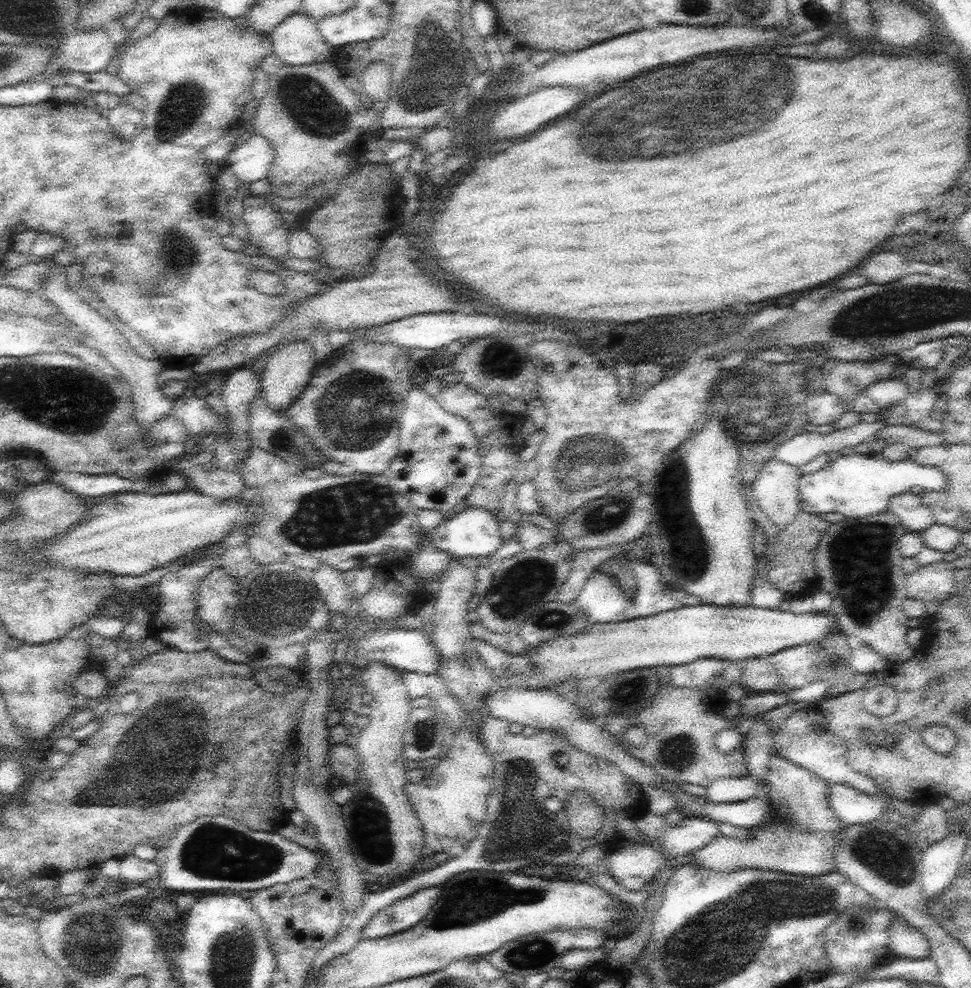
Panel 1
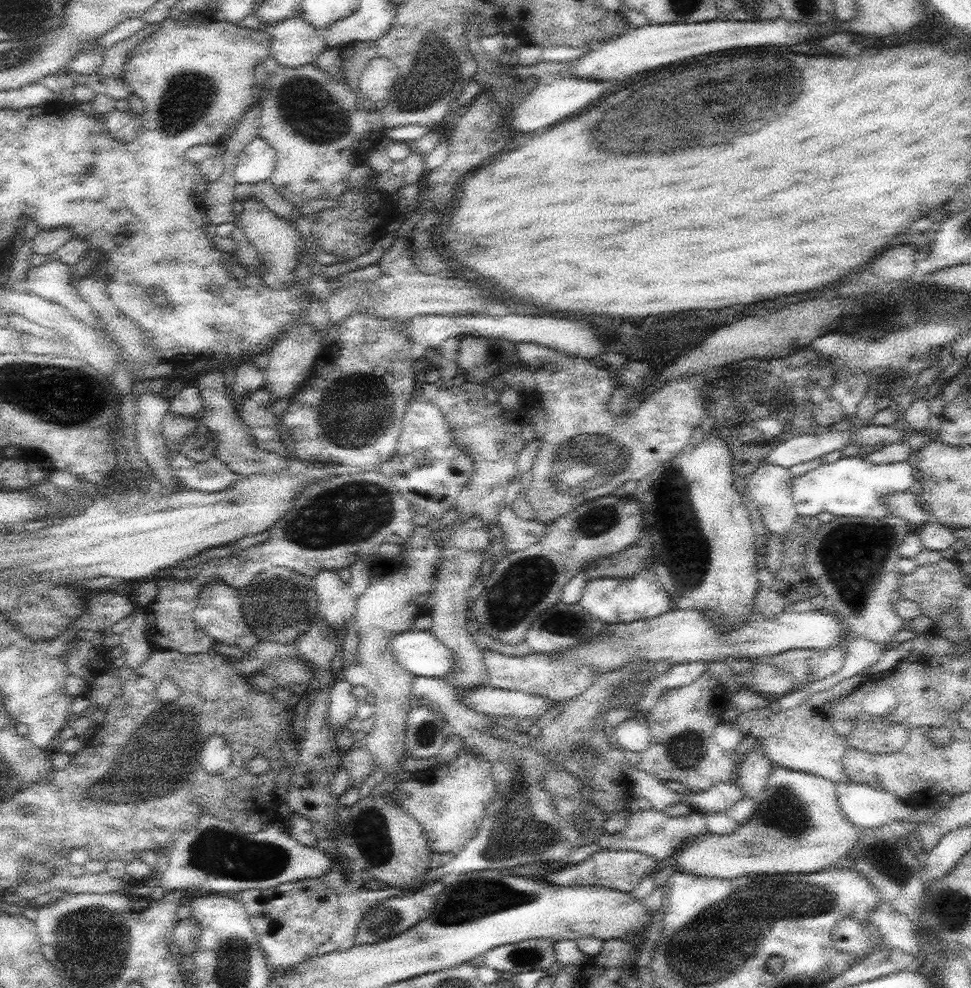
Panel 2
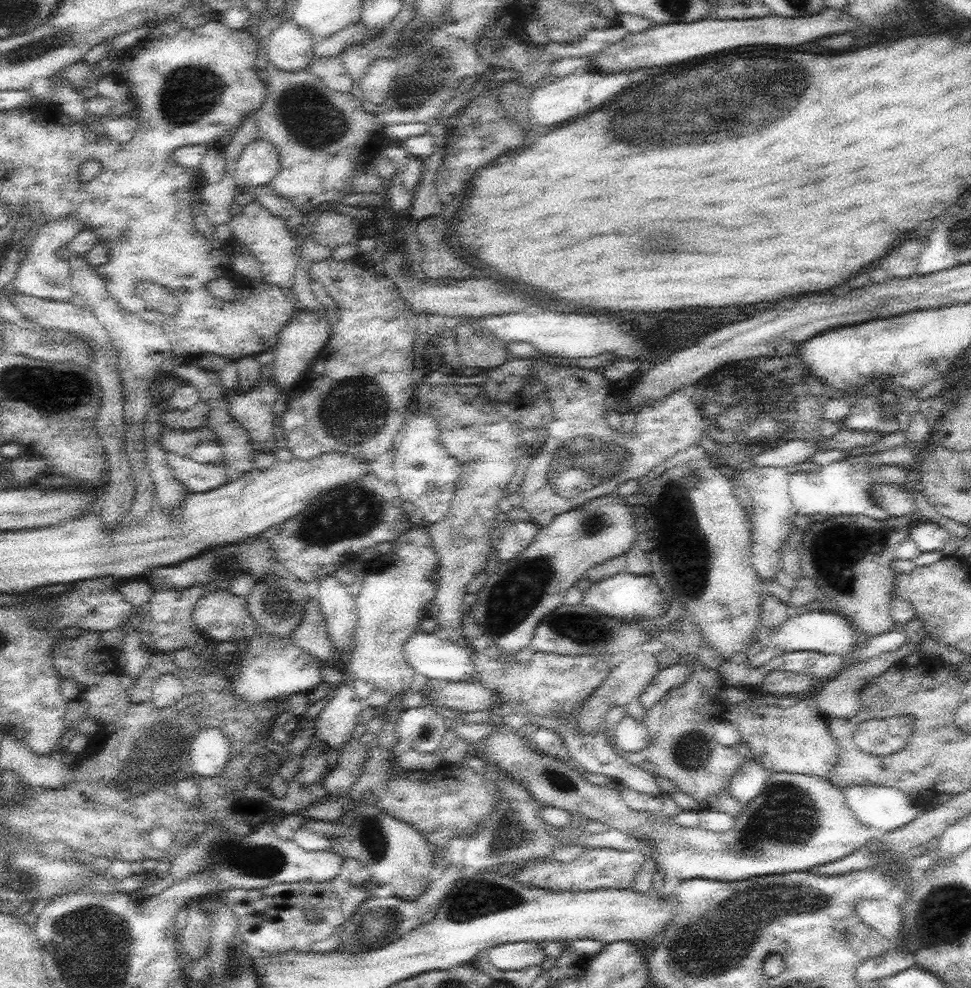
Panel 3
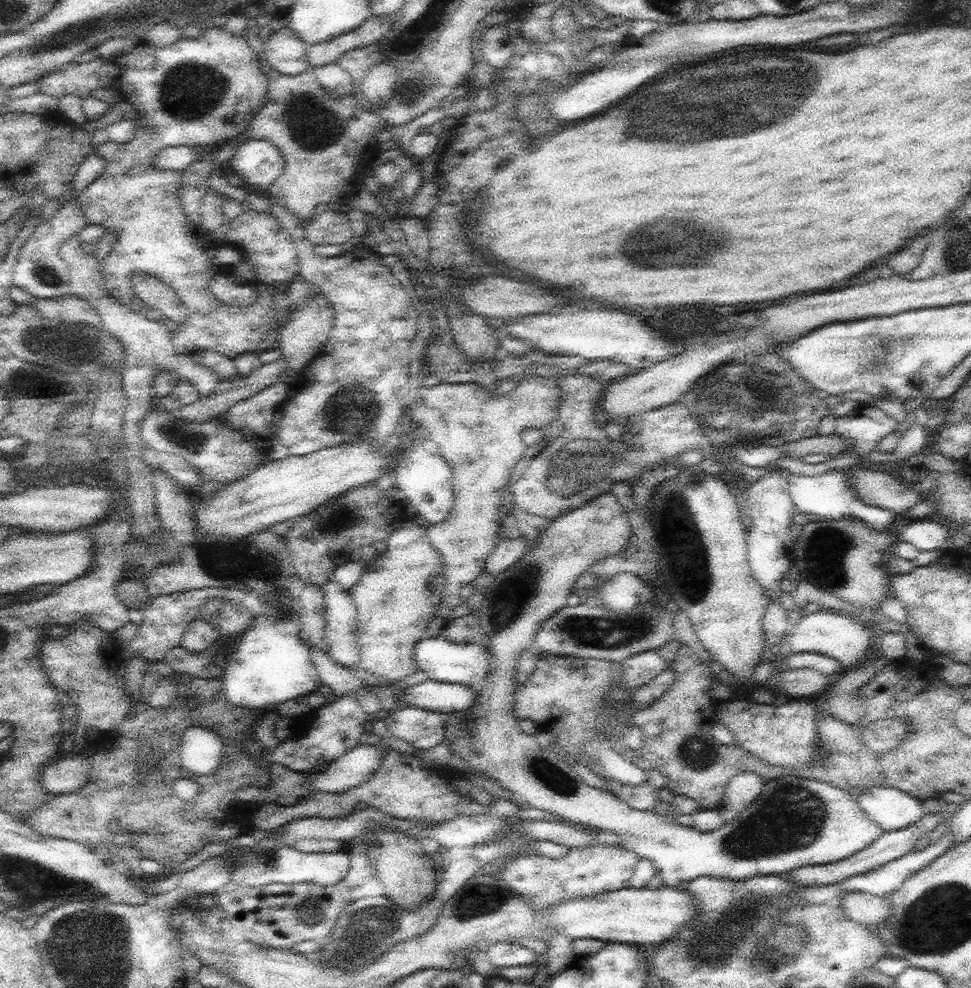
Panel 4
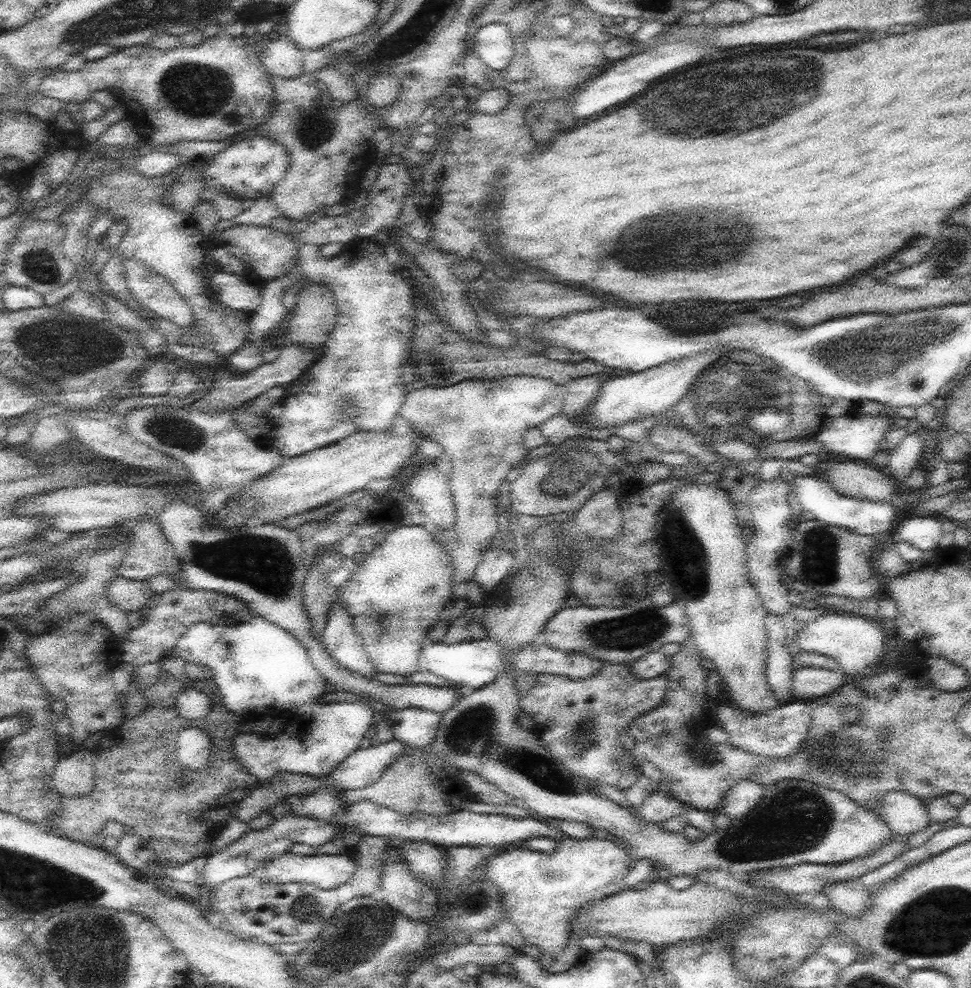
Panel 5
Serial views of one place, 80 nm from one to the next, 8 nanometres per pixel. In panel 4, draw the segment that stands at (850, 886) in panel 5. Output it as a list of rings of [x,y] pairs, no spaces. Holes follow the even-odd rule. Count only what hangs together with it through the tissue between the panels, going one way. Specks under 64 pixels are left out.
[[[852,891],[843,896],[843,911],[852,922],[877,927],[891,917],[891,901],[868,891]]]

